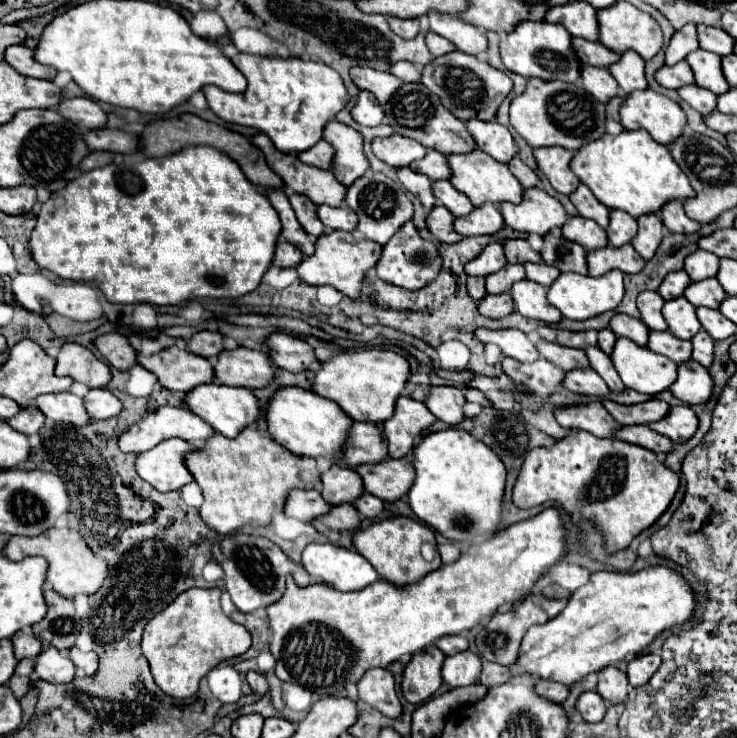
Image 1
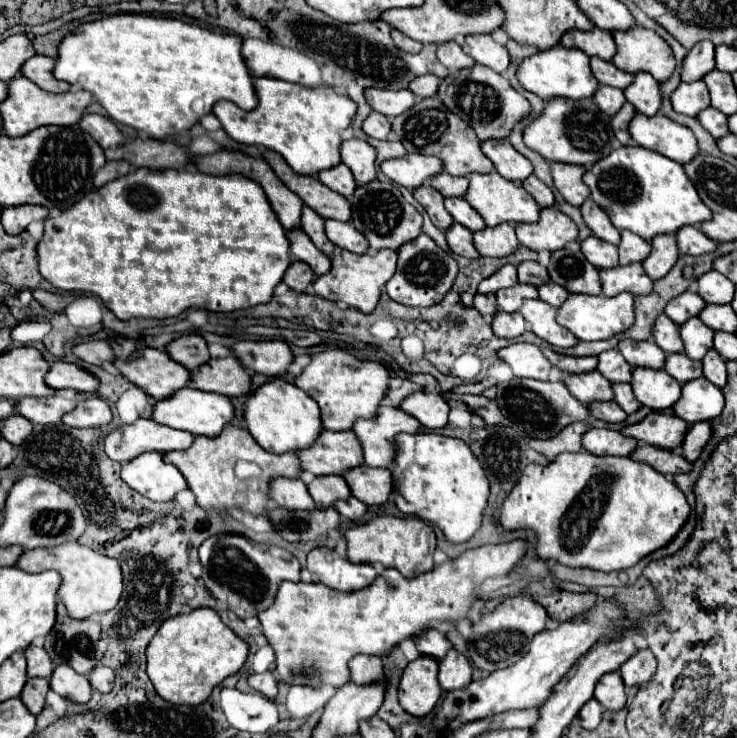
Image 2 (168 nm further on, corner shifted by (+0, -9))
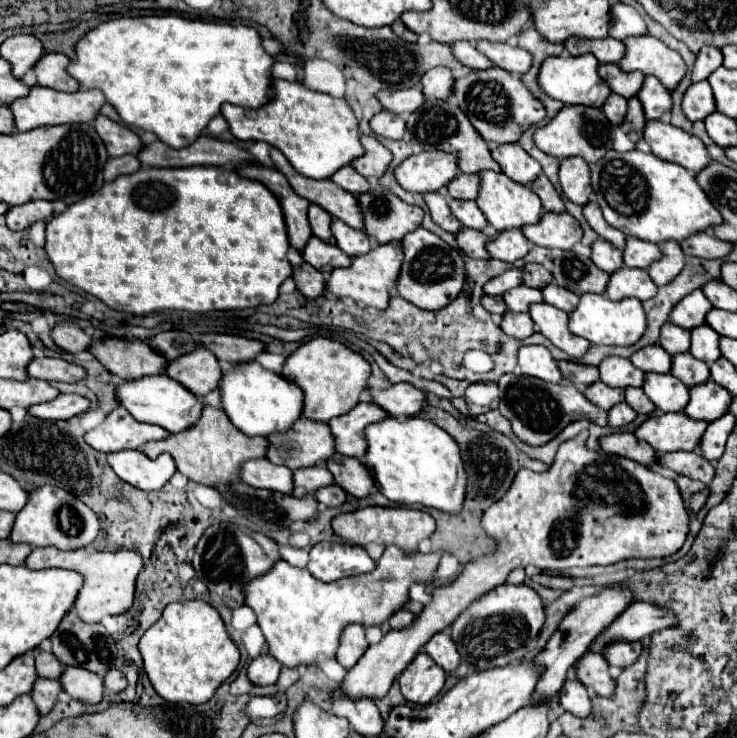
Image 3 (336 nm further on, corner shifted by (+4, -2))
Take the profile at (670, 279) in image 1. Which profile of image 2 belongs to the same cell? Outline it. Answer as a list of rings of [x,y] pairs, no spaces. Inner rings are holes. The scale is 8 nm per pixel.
[[[686,291],[686,293],[682,293],[682,297],[676,297],[674,301],[670,301],[670,305],[666,305],[664,313],[676,325],[684,325],[690,317],[696,317],[704,307],[706,307],[706,303],[702,301],[702,297],[698,293]]]

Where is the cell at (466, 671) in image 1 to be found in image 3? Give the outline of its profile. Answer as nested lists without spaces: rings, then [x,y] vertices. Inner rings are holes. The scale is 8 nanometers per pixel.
[[[438,632],[434,634],[426,646],[424,646],[424,652],[444,670],[444,672],[454,672],[458,666],[460,666],[460,654],[452,642],[450,636]]]

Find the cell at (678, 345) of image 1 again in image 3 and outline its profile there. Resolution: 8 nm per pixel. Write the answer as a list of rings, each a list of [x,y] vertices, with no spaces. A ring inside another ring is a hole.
[[[682,352],[672,356],[670,374],[682,380],[686,386],[696,386],[706,382],[706,378],[710,376],[710,370],[702,360],[696,360],[690,352]]]

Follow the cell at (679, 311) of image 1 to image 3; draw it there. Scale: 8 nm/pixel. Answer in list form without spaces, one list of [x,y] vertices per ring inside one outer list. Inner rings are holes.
[[[708,324],[696,326],[692,332],[692,344],[690,344],[690,354],[706,364],[712,364],[714,360],[720,358],[720,348],[718,348],[718,334],[710,330]]]

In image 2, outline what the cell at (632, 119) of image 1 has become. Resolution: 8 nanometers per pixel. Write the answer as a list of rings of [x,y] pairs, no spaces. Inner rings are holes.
[[[638,113],[630,123],[630,135],[638,145],[678,161],[680,165],[690,163],[692,157],[700,153],[694,133],[664,115],[646,117]]]

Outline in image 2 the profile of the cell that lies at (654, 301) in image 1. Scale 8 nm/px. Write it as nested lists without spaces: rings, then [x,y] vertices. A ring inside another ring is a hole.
[[[666,315],[658,317],[658,321],[654,323],[654,341],[666,353],[682,353],[684,351],[684,343],[680,339],[680,329]]]

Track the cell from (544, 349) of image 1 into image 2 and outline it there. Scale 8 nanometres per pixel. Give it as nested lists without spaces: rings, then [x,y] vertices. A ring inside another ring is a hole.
[[[598,371],[582,373],[582,377],[566,377],[564,375],[562,381],[570,389],[570,393],[584,405],[594,403],[594,401],[612,401],[614,399],[610,381],[606,381]]]

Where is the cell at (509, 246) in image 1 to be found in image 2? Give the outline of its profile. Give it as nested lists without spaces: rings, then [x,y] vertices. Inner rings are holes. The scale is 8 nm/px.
[[[524,261],[522,265],[518,265],[518,277],[520,277],[520,283],[530,283],[534,287],[550,283],[548,271],[536,261]]]

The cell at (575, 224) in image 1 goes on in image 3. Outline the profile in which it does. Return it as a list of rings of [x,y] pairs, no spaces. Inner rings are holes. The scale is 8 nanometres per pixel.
[[[596,240],[592,244],[592,262],[596,262],[600,266],[600,270],[604,270],[608,274],[612,274],[614,270],[618,270],[624,264],[622,252],[606,240]]]

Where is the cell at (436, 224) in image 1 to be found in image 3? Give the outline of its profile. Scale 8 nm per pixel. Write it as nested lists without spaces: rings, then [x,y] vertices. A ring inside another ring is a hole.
[[[462,228],[458,234],[456,234],[456,242],[458,242],[458,248],[468,254],[470,258],[490,258],[488,252],[486,252],[486,242],[488,242],[488,232],[480,232],[480,230],[474,230],[474,228]]]

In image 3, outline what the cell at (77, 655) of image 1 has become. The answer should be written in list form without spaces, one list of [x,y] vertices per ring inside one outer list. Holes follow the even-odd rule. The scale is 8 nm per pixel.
[[[110,668],[104,676],[104,686],[108,690],[114,690],[114,692],[120,692],[126,688],[126,678],[122,676],[122,672],[118,672],[116,668]]]

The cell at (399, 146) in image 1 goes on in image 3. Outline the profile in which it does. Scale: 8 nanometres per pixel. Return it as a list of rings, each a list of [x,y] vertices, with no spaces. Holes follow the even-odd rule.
[[[420,152],[396,166],[394,176],[404,190],[434,192],[442,190],[454,176],[458,176],[458,162],[446,152]]]

